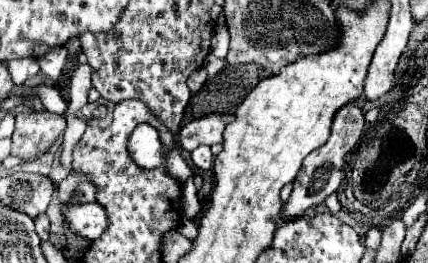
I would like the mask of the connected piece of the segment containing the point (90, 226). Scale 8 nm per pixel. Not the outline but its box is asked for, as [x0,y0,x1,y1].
[63,203,107,239]

